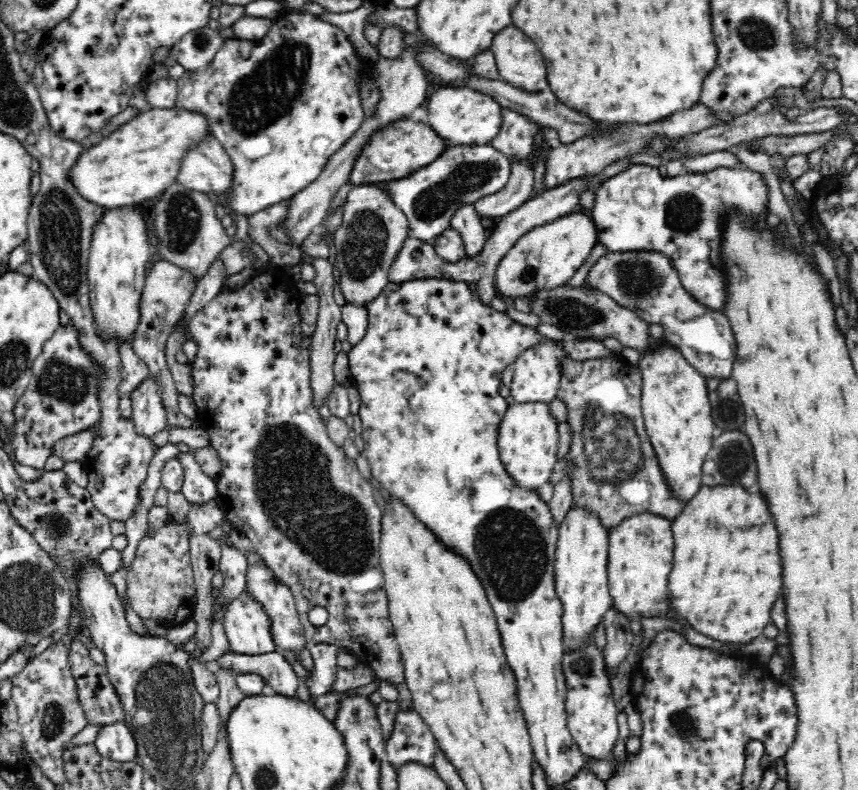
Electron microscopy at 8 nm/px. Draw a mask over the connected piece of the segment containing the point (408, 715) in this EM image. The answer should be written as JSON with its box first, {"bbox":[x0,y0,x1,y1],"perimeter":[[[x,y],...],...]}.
{"bbox":[386,710,437,768],"perimeter":[[[399,710],[394,724],[394,732],[386,742],[387,760],[395,768],[406,761],[422,761],[426,765],[433,762],[437,740],[428,723],[415,710]]]}

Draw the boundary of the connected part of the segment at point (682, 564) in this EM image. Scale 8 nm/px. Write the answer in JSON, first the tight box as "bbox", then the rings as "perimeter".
{"bbox":[669,484,782,645],"perimeter":[[[723,484],[723,485],[702,485],[692,500],[687,502],[682,515],[673,519],[672,532],[674,535],[674,564],[669,574],[669,592],[672,595],[671,608],[676,611],[679,620],[688,627],[694,628],[699,633],[731,645],[750,644],[757,636],[763,633],[764,627],[771,623],[770,612],[774,608],[774,602],[778,600],[782,592],[782,556],[780,556],[780,534],[774,526],[774,518],[770,518],[770,504],[764,498],[762,492],[750,492],[746,485]]]}

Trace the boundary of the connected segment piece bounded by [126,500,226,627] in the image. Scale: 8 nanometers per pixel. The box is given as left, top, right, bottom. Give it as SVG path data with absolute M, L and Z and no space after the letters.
M210 500L204 504L190 504L188 514L181 521L168 516L164 526L160 526L156 530L152 528L152 536L150 536L150 530L146 528L135 548L134 562L127 570L126 575L126 594L131 606L134 607L134 611L138 613L140 618L158 620L160 624L167 627L178 626L178 624L184 624L187 620L192 619L197 604L197 588L191 563L190 538L195 535L208 535L210 530L221 526L225 516L226 514L218 504L214 500Z

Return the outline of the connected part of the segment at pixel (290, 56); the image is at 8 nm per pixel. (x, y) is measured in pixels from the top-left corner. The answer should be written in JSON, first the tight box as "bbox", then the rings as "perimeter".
{"bbox":[175,11,373,218],"perimeter":[[[288,11],[287,13],[281,14],[274,20],[270,33],[266,34],[262,40],[225,39],[220,45],[218,52],[214,53],[214,58],[204,68],[185,71],[182,77],[177,80],[178,94],[175,107],[205,116],[207,124],[209,125],[208,132],[212,133],[222,143],[234,166],[229,189],[220,197],[217,197],[217,199],[222,202],[233,216],[243,214],[248,218],[250,215],[256,214],[256,212],[266,210],[269,206],[278,204],[278,202],[285,198],[293,197],[297,192],[306,188],[306,185],[309,185],[310,182],[316,180],[318,175],[326,167],[330,156],[360,126],[365,112],[360,102],[359,86],[364,76],[372,78],[372,72],[373,67],[369,62],[365,62],[365,60],[357,57],[352,43],[340,28],[322,22],[316,19],[314,14],[306,11],[292,13]]]}

